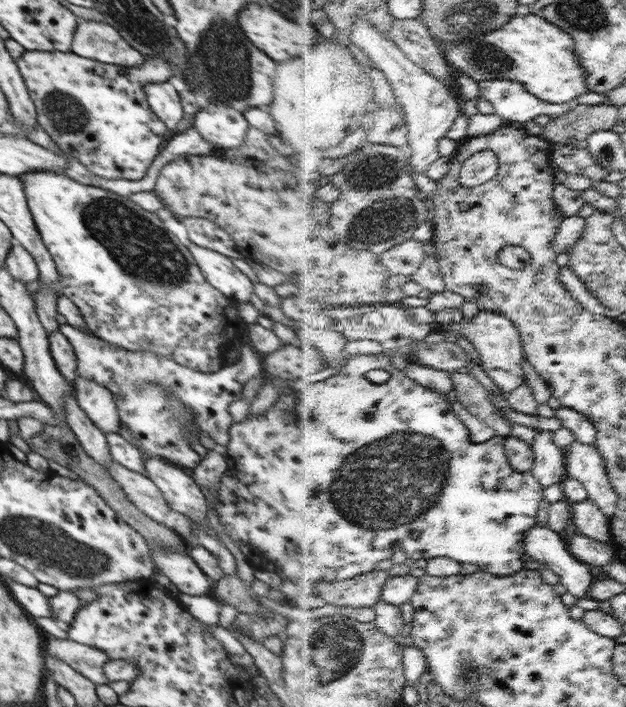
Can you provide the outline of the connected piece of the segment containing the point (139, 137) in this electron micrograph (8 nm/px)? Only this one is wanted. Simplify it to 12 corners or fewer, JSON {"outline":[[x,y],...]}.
{"outline":[[16,59],[40,125],[88,172],[140,180],[172,131],[171,63]]}

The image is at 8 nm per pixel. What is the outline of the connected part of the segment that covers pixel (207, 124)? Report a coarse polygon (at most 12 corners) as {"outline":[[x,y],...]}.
{"outline":[[209,103],[192,125],[216,148],[244,144],[243,112]]}

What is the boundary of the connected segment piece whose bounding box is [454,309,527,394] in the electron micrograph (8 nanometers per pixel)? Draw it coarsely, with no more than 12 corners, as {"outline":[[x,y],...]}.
{"outline":[[498,311],[455,326],[506,394],[527,381],[523,336]]}

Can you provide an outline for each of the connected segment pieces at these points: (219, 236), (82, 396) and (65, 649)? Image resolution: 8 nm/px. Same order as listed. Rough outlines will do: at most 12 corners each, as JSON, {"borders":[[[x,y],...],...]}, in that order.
{"borders":[[[184,218],[190,242],[244,258],[232,238],[207,218]],[[79,376],[77,403],[104,433],[121,420],[112,393]],[[51,637],[46,650],[95,685],[110,683],[99,648]]]}

